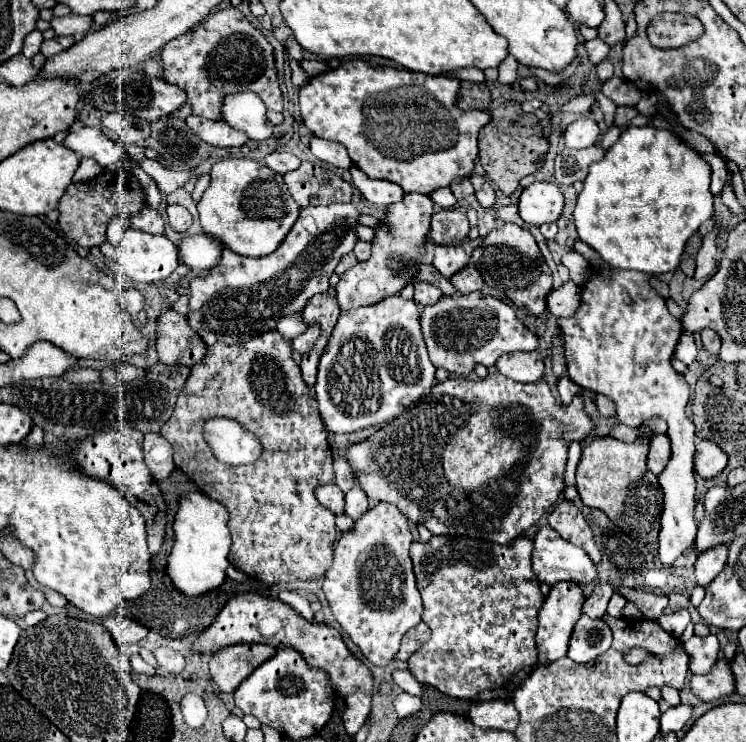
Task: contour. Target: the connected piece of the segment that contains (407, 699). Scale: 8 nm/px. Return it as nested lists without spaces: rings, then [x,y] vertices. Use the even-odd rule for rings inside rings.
[[[400,693],[400,695],[394,695],[394,705],[396,705],[398,717],[406,717],[406,715],[416,713],[422,703],[420,703],[420,697],[416,697],[416,695]]]

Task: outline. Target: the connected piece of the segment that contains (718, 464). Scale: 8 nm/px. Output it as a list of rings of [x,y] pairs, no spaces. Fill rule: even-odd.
[[[696,441],[694,453],[694,467],[702,479],[718,477],[726,467],[726,453],[712,441]]]

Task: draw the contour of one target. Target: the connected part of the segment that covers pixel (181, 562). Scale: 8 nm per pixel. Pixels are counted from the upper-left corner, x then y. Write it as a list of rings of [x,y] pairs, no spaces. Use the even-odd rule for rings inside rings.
[[[192,491],[180,497],[180,507],[174,519],[174,547],[168,555],[168,577],[172,585],[188,597],[196,597],[220,587],[226,579],[228,551],[230,551],[230,531],[228,531],[228,511],[214,499]]]

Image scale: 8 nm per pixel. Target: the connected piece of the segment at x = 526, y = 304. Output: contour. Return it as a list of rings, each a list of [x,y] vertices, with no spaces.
[[[506,223],[500,229],[490,231],[478,249],[474,249],[470,263],[482,273],[484,281],[492,289],[500,289],[518,309],[524,309],[528,315],[542,315],[546,311],[546,293],[552,289],[552,275],[548,265],[542,259],[542,253],[530,235],[530,231]]]

